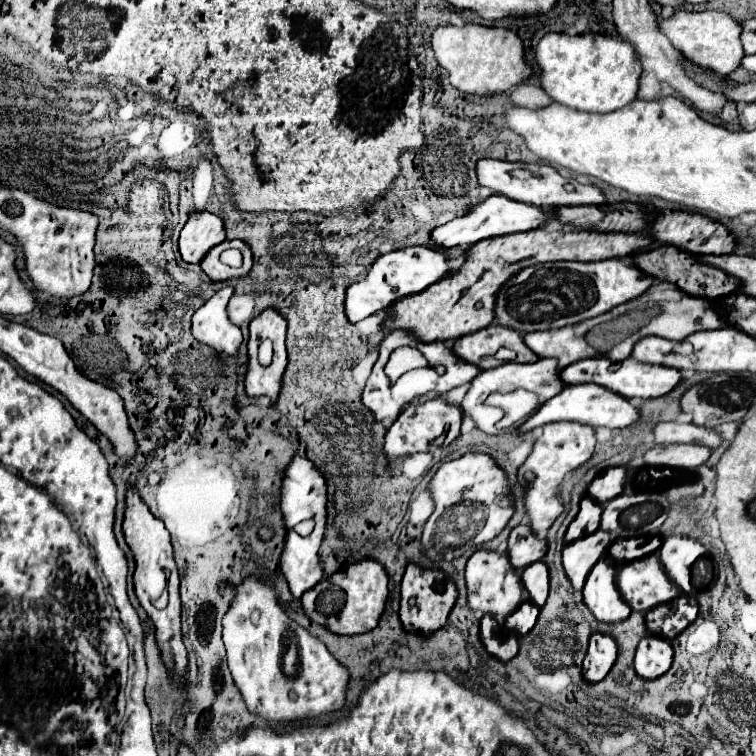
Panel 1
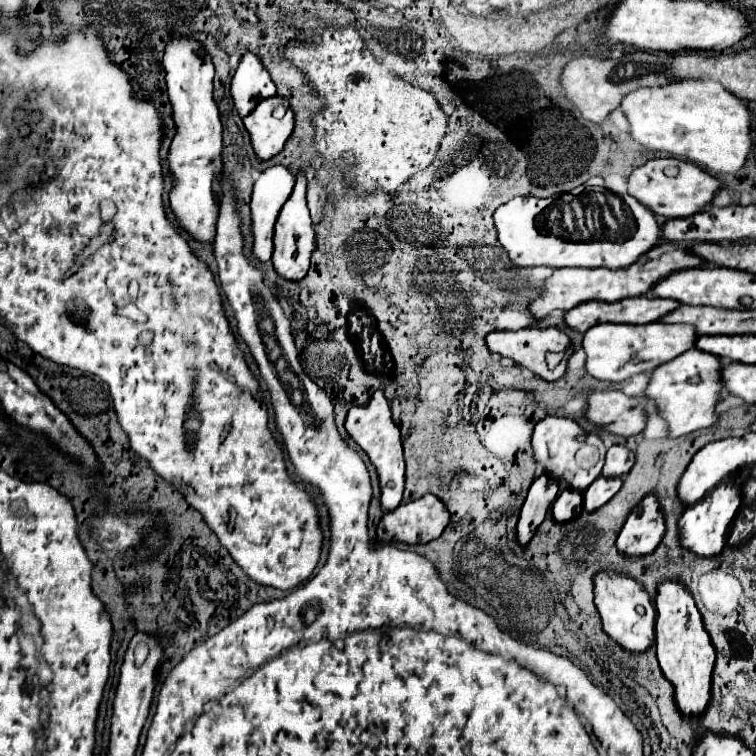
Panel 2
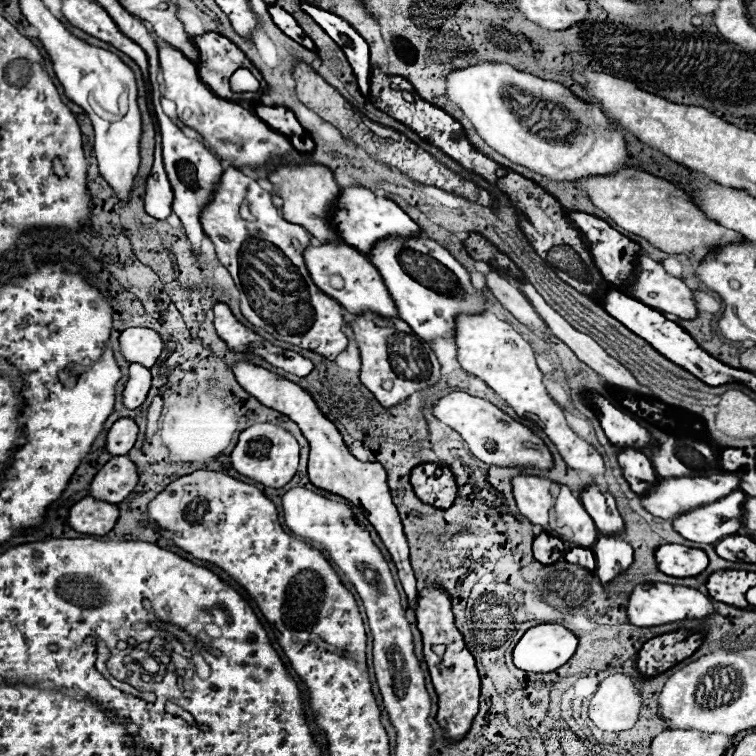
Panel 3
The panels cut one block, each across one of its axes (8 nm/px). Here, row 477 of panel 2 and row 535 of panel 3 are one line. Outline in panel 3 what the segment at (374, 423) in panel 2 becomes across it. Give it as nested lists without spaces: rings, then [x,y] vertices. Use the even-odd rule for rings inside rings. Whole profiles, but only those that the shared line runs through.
[[[238,362],[232,370],[236,374],[238,384],[246,392],[250,392],[254,398],[258,398],[264,406],[286,414],[290,420],[294,420],[300,426],[304,438],[310,444],[310,460],[308,460],[308,478],[310,478],[310,482],[314,486],[326,490],[326,492],[332,492],[336,496],[346,498],[348,502],[352,502],[358,508],[364,508],[366,518],[370,520],[370,524],[374,526],[374,530],[382,538],[384,546],[392,554],[392,560],[398,568],[398,576],[400,576],[400,582],[402,582],[404,592],[408,596],[410,608],[416,608],[416,600],[418,600],[416,578],[414,578],[414,572],[410,568],[410,558],[408,558],[410,552],[408,552],[406,536],[402,532],[402,522],[400,522],[400,516],[396,512],[396,506],[392,504],[392,496],[390,496],[390,490],[388,490],[388,484],[386,484],[384,468],[380,468],[378,462],[360,462],[348,452],[346,444],[342,442],[340,432],[318,410],[318,406],[316,406],[314,398],[310,396],[310,392],[306,392],[300,386],[296,386],[294,382],[284,380],[284,378],[280,378],[280,376],[260,368],[260,366],[254,366],[250,362]]]

